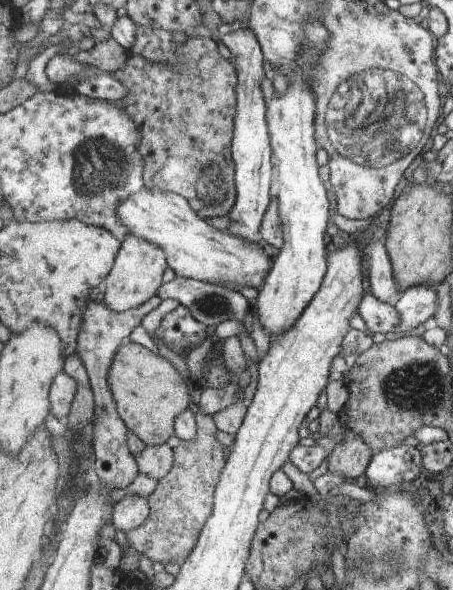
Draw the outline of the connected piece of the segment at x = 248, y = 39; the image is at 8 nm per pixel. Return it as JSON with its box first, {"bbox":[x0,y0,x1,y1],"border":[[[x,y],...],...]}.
{"bbox":[222,24,276,241],"border":[[[243,24],[234,32],[226,33],[222,36],[222,40],[229,49],[232,56],[231,62],[236,65],[238,71],[238,104],[233,140],[237,199],[230,213],[232,226],[228,231],[244,240],[256,241],[260,237],[261,224],[266,210],[272,204],[271,192],[275,187],[275,182],[272,180],[272,166],[276,163],[267,120],[268,106],[262,94],[262,88],[260,88],[260,81],[264,78],[266,60],[259,38],[248,24]]]}

